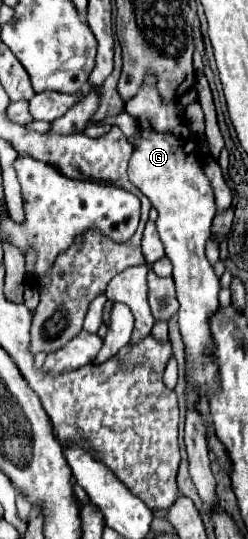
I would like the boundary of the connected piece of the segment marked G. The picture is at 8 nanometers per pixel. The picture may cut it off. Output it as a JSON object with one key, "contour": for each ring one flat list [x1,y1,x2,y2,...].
{"contour":[[145,75,141,89,135,97,125,103,125,111,137,121,139,133,129,141,133,145,133,157,129,161,129,181,139,187,139,191,157,209,157,231,165,245,165,255,173,263,173,281,179,299,179,327,185,341,185,351,191,361,193,381,201,387,201,401,197,409,203,417,209,417,207,387,217,383,215,357,207,355,211,351,209,317,219,307,219,277,213,273,205,257,205,243,211,237,211,221,215,217,215,197,211,183,197,159,195,139,191,139,191,129,183,119,183,105,179,101,165,101,155,87,155,77]]}

